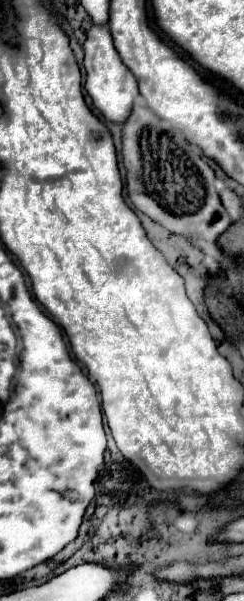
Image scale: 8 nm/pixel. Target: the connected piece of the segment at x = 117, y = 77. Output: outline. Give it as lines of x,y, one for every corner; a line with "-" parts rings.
93,25
87,31
87,41
83,45
85,51
85,71
87,71
87,81
85,81
85,89
87,95
91,97
93,107
111,123
119,123
123,125
125,119
129,119
129,111
133,107
135,97
139,95
137,91
137,81
133,77
133,73
123,65
117,49
113,47
113,39
109,35
107,27
97,27

